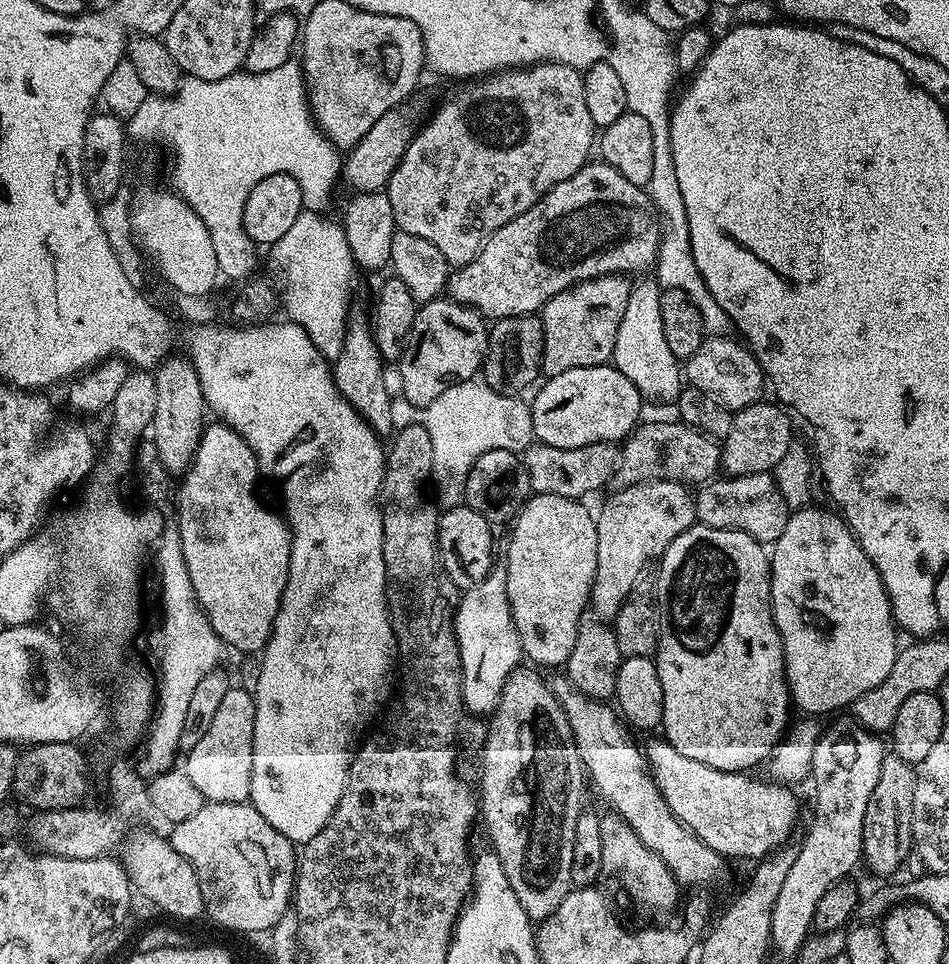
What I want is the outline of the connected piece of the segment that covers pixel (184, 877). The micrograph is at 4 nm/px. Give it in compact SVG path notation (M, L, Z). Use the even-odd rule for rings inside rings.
M140 832L129 835L123 845L122 863L128 871L128 879L137 893L152 896L156 904L168 916L177 916L180 920L192 920L195 916L204 916L206 909L202 890L198 886L198 878L194 874L194 866L182 858L172 846L171 839L155 836L152 832Z

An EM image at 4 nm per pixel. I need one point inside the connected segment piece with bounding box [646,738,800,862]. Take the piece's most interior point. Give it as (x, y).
(735, 816)

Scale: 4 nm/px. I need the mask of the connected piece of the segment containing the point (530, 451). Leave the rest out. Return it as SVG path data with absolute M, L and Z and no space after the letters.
M533 442L522 453L524 472L529 476L529 486L533 493L558 494L558 498L583 501L584 496L596 492L607 480L616 475L619 447L615 443L598 442L577 448L559 448Z

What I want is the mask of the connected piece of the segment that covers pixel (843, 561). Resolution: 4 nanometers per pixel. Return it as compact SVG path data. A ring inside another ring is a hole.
M809 506L806 508L795 509L789 515L786 522L786 530L782 530L782 538L778 538L770 552L770 563L772 566L772 613L774 622L778 626L778 634L782 638L782 650L784 651L784 673L788 679L788 692L792 695L792 703L797 709L801 708L801 713L816 714L812 712L836 712L839 708L847 709L866 690L874 690L886 674L890 674L890 666L894 666L894 658L898 651L896 644L896 632L898 625L895 618L892 617L892 603L888 601L886 590L882 586L882 578L866 558L860 543L856 541L856 535L844 522L844 517L835 511L827 512L824 508Z

